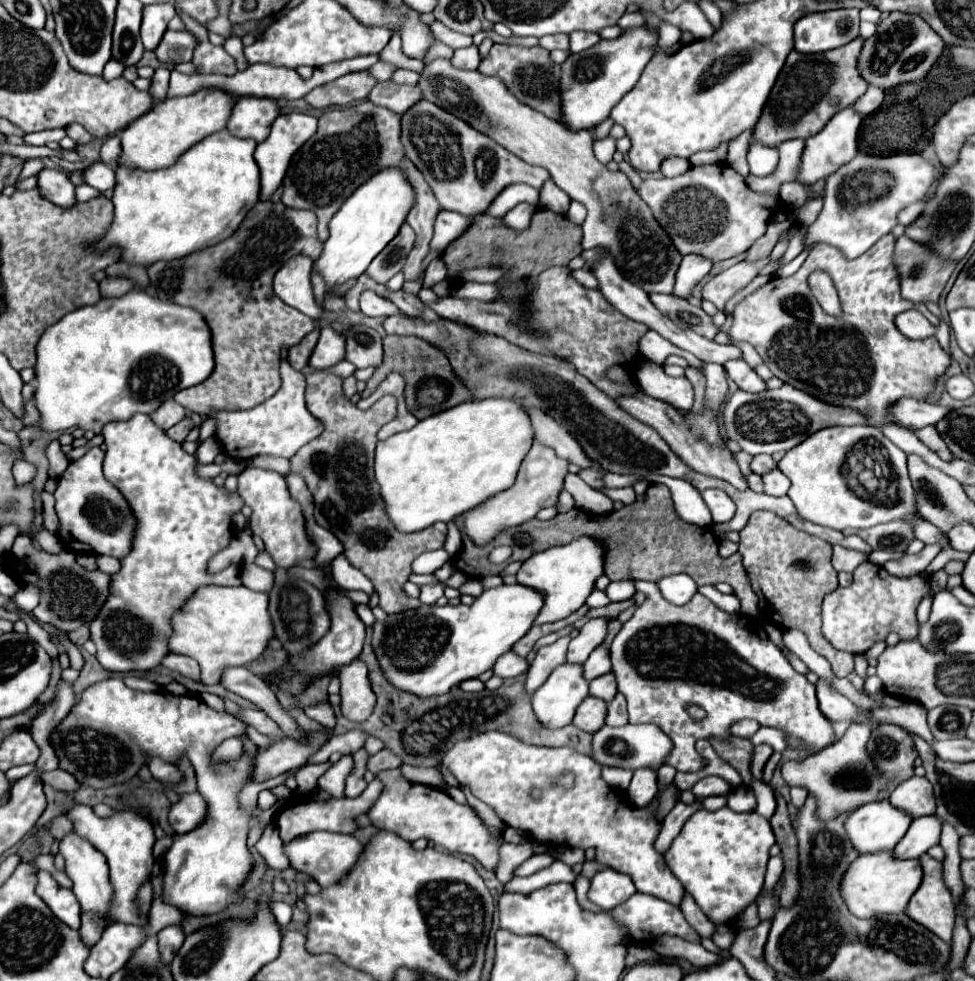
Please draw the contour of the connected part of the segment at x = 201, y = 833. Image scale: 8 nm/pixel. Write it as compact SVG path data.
M191 746L187 758L197 772L197 790L207 800L209 814L199 828L175 836L173 846L165 852L161 898L165 904L179 908L187 916L211 916L239 902L239 892L255 866L253 856L245 846L251 816L237 806L237 792L249 782L253 762L243 756L233 766L213 766L211 754L201 746Z

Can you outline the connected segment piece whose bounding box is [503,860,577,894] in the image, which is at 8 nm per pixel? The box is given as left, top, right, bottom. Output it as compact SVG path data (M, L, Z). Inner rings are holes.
M555 860L549 868L539 870L537 874L531 874L527 878L519 878L519 876L511 878L503 886L503 890L505 892L523 892L523 894L529 894L529 892L533 892L537 888L543 888L547 884L553 884L553 882L573 882L575 876L577 874L571 870L571 866L567 866L565 862Z

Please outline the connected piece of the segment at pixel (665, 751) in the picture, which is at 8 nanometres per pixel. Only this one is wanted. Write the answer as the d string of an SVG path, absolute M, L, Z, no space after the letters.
M625 724L621 728L603 726L593 734L591 756L599 766L613 766L625 770L639 770L639 768L657 770L665 764L667 756L671 754L671 748L673 748L671 738L659 726L653 724Z

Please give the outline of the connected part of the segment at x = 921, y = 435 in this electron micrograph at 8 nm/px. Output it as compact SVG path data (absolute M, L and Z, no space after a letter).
M927 426L927 428L921 428L921 430L915 430L917 438L929 446L935 454L939 454L941 460L951 460L953 454L949 454L949 448L945 446L945 442L941 442L941 436L937 434L937 428L935 426Z

